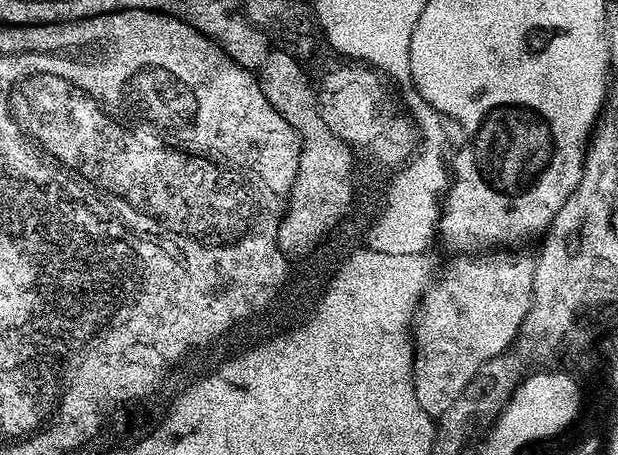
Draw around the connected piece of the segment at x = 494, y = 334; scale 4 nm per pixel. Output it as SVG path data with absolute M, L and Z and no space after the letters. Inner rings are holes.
M512 248L495 252L476 252L452 256L440 275L428 283L428 291L420 302L420 309L413 322L414 390L418 404L427 414L439 416L458 400L466 385L490 360L509 349L508 346L521 333L530 312L534 292L536 258L528 254L515 254Z

